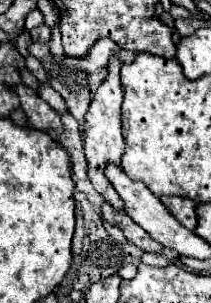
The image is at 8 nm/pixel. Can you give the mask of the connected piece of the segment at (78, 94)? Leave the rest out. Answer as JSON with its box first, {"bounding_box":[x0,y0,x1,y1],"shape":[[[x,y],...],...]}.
{"bounding_box":[40,38,134,126],"shape":[[[98,38],[94,42],[94,46],[90,48],[90,52],[86,56],[80,56],[80,58],[74,58],[74,56],[62,56],[62,58],[50,58],[50,60],[40,60],[42,68],[46,70],[48,74],[48,84],[64,98],[70,114],[78,120],[78,124],[82,126],[82,116],[86,114],[88,110],[88,104],[90,104],[90,98],[96,90],[98,84],[102,84],[102,80],[106,78],[106,66],[108,66],[108,58],[110,54],[118,54],[122,62],[132,62],[134,60],[134,52],[128,52],[128,50],[118,50],[116,42],[110,40],[110,38]]]}

